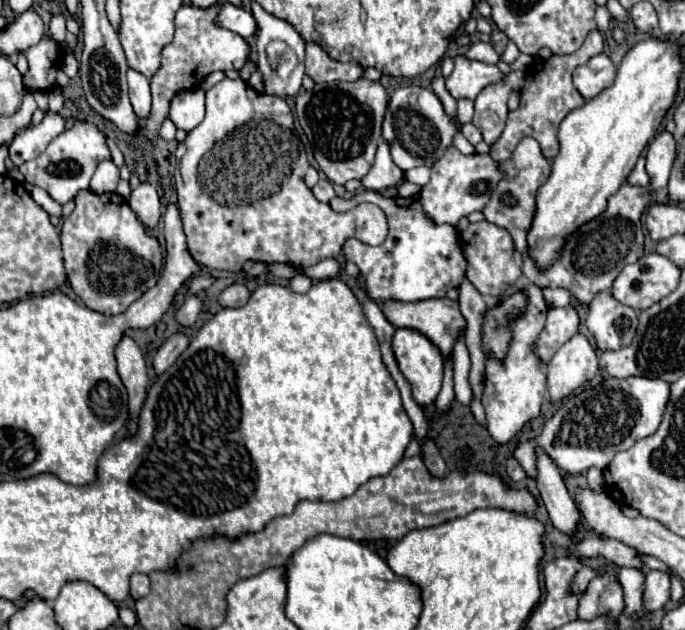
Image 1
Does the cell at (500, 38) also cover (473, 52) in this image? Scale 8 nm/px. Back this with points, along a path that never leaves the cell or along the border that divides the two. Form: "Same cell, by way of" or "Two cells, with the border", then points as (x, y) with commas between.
Two cells, with the border (486, 40), (488, 42), (491, 42), (491, 45), (493, 45), (493, 49), (495, 49), (495, 51), (500, 56)

